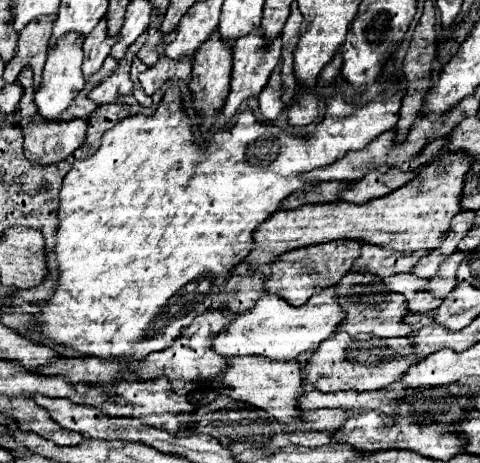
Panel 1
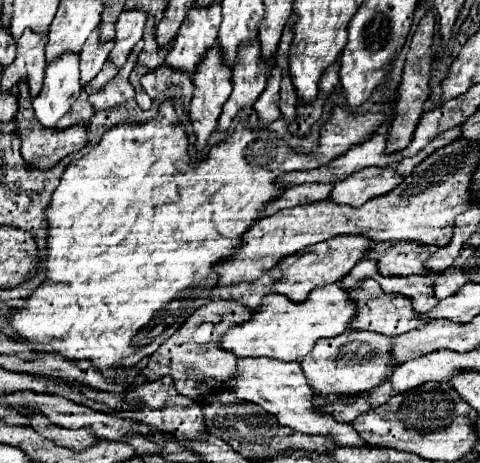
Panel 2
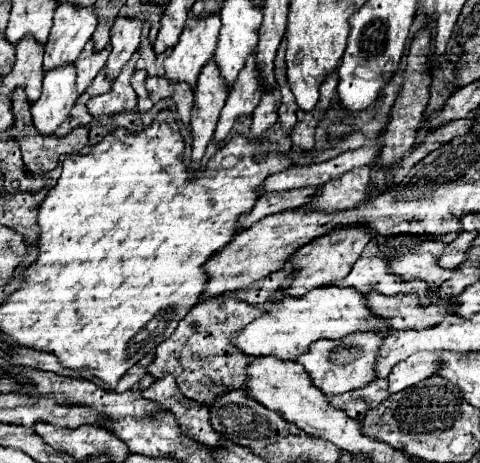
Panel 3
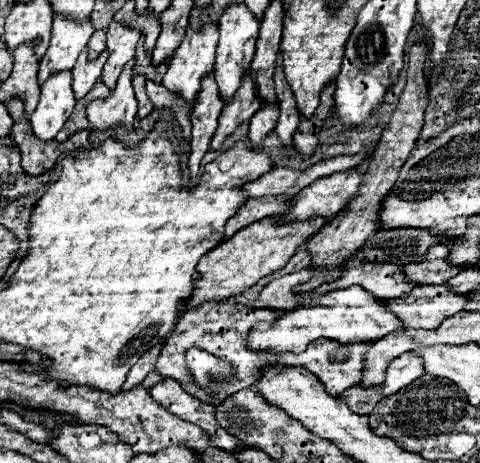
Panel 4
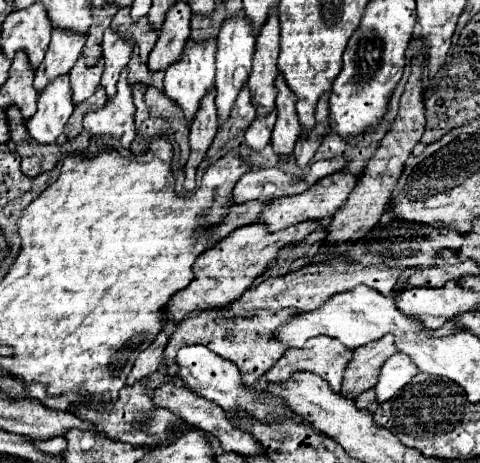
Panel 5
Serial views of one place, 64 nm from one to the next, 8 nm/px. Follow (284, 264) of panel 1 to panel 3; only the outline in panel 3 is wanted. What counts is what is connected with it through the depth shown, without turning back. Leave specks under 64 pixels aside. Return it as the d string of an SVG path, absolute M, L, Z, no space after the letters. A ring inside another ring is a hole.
M338 228L310 244L302 246L288 260L288 264L292 264L292 268L294 268L294 280L288 286L284 286L282 292L292 298L302 298L304 294L308 294L314 288L338 284L344 276L348 276L348 272L352 270L354 262L360 258L360 254L362 254L364 246L370 242L370 238L372 238L372 234L366 228Z

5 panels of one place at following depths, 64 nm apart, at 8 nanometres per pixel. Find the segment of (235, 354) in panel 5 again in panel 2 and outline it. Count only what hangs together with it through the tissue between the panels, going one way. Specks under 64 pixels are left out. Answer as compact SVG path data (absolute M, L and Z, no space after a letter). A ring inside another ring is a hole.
M210 300L200 312L192 314L188 318L188 324L172 336L172 340L164 342L150 358L148 366L142 370L142 374L148 380L158 380L160 376L170 376L174 380L176 390L182 396L188 396L192 400L208 398L214 388L220 388L228 382L232 374L236 374L236 356L232 352L224 352L218 348L220 336L226 332L226 328L234 328L236 324L242 324L248 320L252 312L248 308L236 304L234 300Z

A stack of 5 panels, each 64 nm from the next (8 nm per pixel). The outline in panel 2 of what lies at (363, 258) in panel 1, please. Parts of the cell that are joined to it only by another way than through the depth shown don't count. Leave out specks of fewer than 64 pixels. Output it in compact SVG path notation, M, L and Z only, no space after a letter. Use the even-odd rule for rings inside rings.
M370 244L368 254L366 254L366 258L376 260L378 272L380 272L382 276L410 276L410 274L420 274L420 276L426 276L430 282L434 282L438 276L444 276L444 274L428 272L426 268L422 268L422 264L424 264L424 260L426 260L428 256L430 256L430 254L428 254L428 252L424 254L418 244L394 244L394 246L388 246L388 248L384 248L384 244Z

